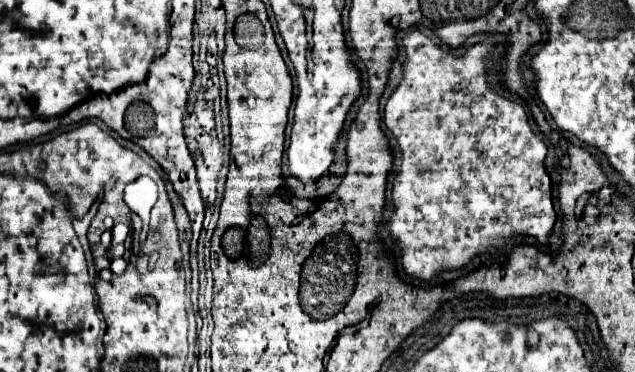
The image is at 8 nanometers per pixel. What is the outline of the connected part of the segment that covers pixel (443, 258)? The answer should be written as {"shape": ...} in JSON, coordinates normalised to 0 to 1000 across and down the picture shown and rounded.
{"shape":[[[646,81],[633,118],[639,129],[636,215],[608,280],[605,328],[633,403],[630,462],[620,478],[624,570],[611,618],[633,672],[636,731],[677,753],[693,726],[734,715],[740,694],[769,677],[809,624],[841,634],[860,656],[876,597],[869,500],[857,452],[863,398],[838,355],[825,290],[772,242],[762,210],[762,167],[775,118],[750,118],[721,156],[709,129],[693,129],[661,81]]]}

